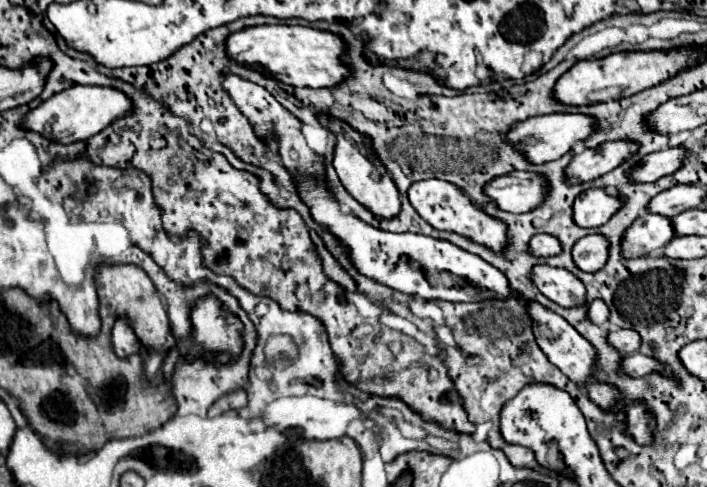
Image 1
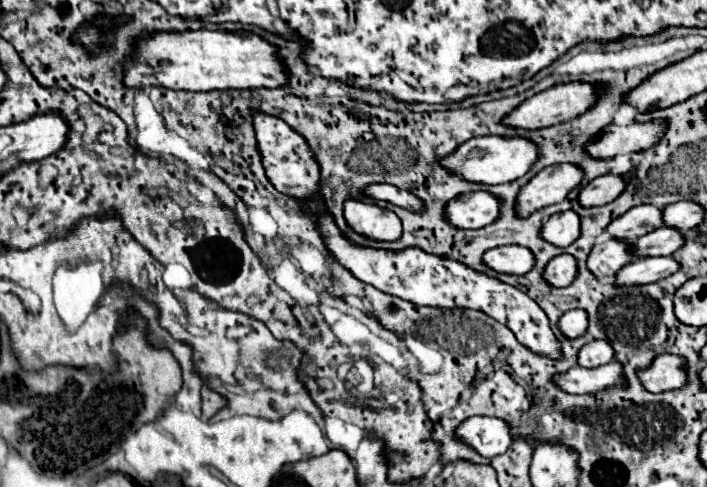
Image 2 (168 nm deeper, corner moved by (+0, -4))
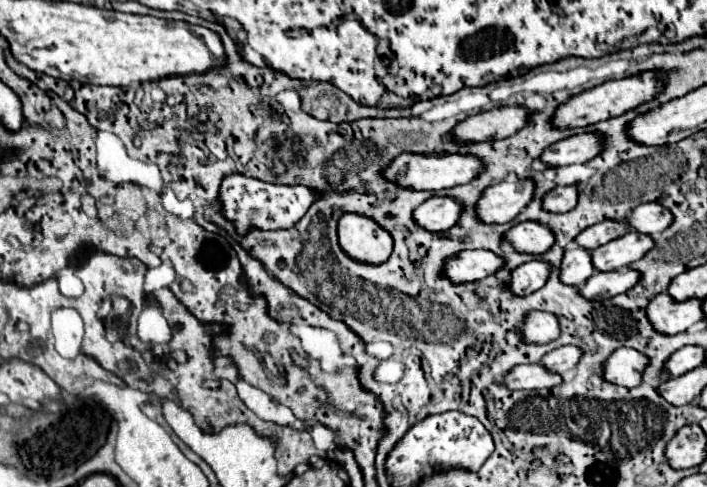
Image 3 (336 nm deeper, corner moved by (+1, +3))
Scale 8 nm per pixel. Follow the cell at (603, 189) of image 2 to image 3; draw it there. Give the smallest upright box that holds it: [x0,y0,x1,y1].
[543,185,579,213]

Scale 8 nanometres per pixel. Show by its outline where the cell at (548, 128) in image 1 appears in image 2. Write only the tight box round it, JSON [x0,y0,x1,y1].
[438,136,538,186]

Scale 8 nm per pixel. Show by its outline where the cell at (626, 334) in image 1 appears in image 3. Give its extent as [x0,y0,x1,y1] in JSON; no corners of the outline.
[541,345,583,373]

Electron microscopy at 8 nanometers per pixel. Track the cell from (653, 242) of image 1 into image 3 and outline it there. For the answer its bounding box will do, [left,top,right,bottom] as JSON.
[561,245,595,285]

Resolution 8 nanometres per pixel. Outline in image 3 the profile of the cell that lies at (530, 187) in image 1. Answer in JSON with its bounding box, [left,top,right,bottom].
[413,197,465,231]

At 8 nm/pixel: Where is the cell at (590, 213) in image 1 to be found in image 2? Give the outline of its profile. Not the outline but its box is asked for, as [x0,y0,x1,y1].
[540,210,580,248]

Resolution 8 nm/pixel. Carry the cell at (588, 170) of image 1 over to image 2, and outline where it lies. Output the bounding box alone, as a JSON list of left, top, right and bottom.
[516,164,582,218]

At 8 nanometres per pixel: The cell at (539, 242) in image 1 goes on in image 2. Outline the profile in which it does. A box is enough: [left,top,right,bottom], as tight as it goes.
[482,246,534,276]

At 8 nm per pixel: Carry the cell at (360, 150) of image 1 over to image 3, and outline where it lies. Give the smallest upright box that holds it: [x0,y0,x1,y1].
[339,213,393,263]

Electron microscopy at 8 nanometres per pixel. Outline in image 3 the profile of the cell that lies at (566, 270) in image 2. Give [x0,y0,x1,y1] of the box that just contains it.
[511,259,551,295]

